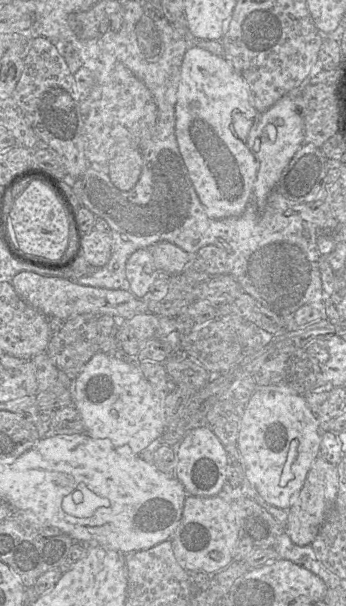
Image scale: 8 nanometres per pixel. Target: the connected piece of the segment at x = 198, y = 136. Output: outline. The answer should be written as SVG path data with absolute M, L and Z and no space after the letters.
M190 45L186 50L179 73L179 82L175 104L175 134L180 154L186 166L191 183L206 213L214 219L238 216L242 214L252 198L253 187L257 176L256 157L247 146L247 136L256 123L259 113L250 101L249 90L244 78L234 69L224 56L217 56L197 45Z

